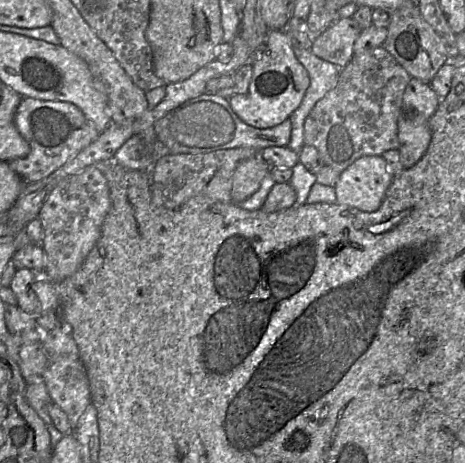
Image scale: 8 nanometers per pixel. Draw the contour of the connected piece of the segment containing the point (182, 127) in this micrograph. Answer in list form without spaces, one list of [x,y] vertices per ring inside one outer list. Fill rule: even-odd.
[[[204,93],[167,113],[154,124],[157,139],[168,149],[169,154],[205,154],[224,149],[253,148],[262,151],[268,147],[287,147],[291,138],[291,122],[288,118],[281,124],[259,129],[243,122],[232,110],[229,99]]]

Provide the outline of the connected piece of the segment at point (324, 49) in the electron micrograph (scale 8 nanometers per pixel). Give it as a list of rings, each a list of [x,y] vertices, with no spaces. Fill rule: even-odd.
[[[340,18],[312,40],[311,51],[318,58],[339,66],[348,65],[354,55],[354,44],[362,29],[352,18]]]

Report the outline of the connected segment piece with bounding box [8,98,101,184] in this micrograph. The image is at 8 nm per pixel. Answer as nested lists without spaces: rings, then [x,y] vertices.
[[[23,98],[16,110],[14,123],[20,135],[28,142],[30,152],[26,157],[9,161],[8,165],[25,184],[43,180],[101,134],[79,108],[67,102]]]

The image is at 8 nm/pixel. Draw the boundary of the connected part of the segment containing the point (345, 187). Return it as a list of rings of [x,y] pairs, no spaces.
[[[362,156],[340,173],[334,187],[336,203],[374,212],[381,206],[393,177],[381,156]]]

